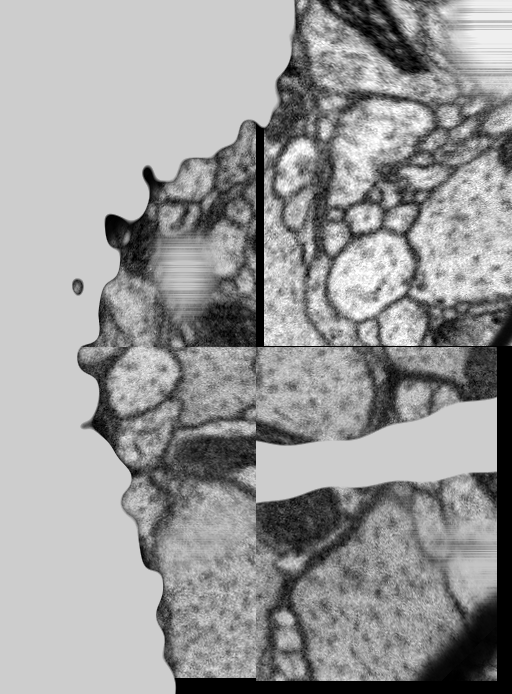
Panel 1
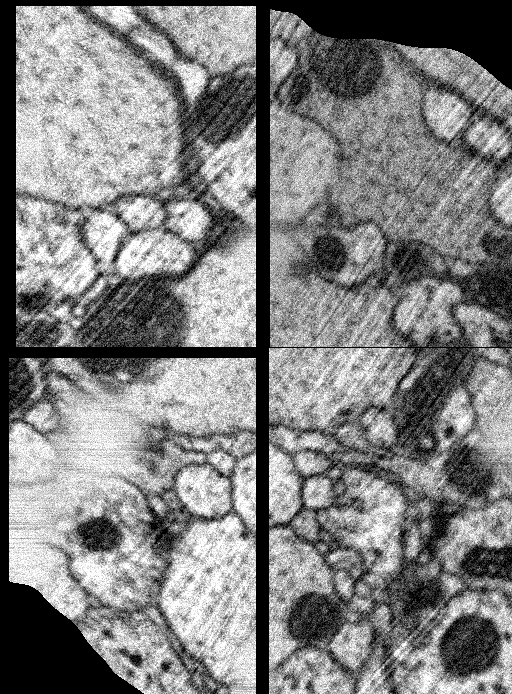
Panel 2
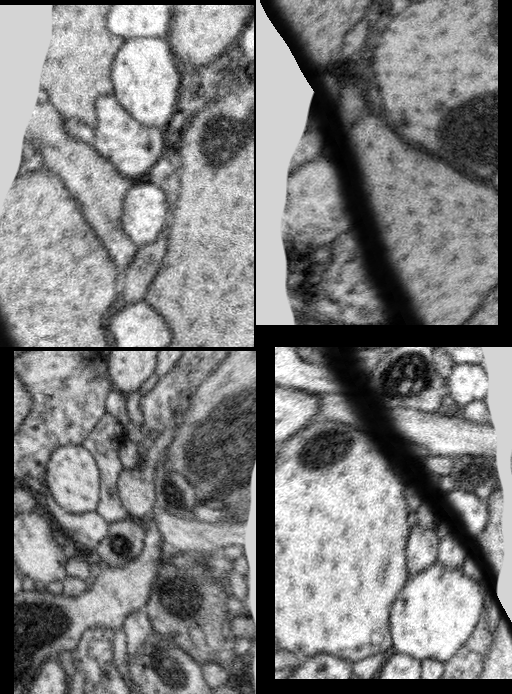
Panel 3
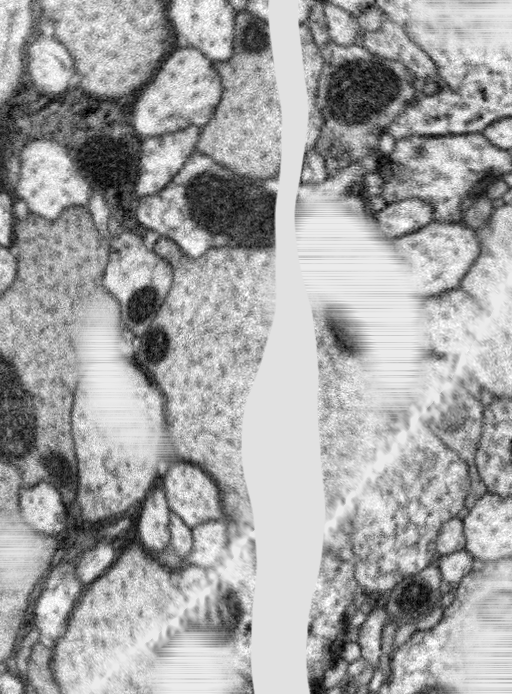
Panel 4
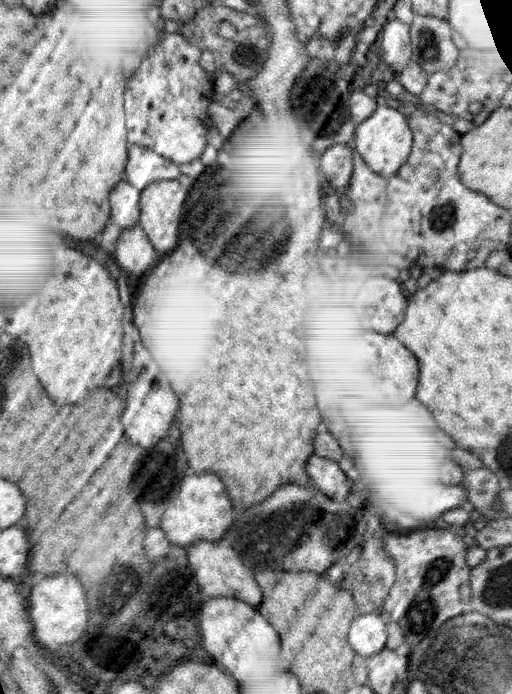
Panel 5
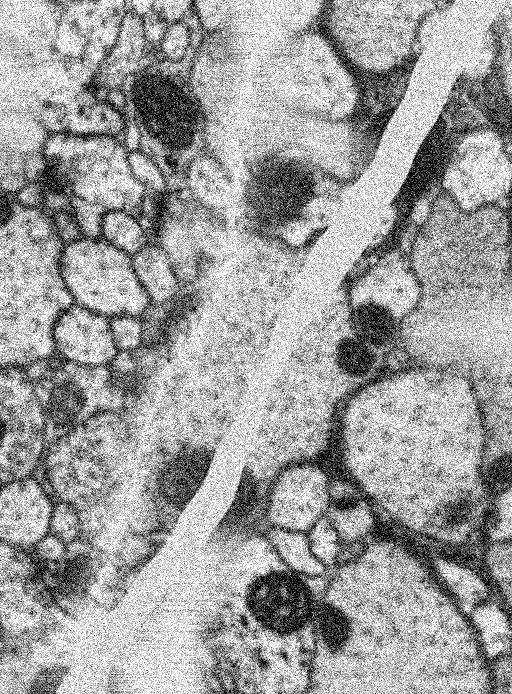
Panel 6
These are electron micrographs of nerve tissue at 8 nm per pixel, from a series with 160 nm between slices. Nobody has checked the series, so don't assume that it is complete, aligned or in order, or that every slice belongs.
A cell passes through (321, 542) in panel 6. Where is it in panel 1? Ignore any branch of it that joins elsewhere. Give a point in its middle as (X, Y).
(431, 531)

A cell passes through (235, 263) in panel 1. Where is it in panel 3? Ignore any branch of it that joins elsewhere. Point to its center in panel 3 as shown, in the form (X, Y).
(31, 537)

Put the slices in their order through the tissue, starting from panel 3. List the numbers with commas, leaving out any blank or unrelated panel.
3, 1, 5, 2, 6, 4

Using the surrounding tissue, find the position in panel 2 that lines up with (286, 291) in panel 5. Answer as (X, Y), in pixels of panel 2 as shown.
(197, 387)

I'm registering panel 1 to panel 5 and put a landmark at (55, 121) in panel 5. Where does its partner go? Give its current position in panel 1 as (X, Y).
(399, 666)

